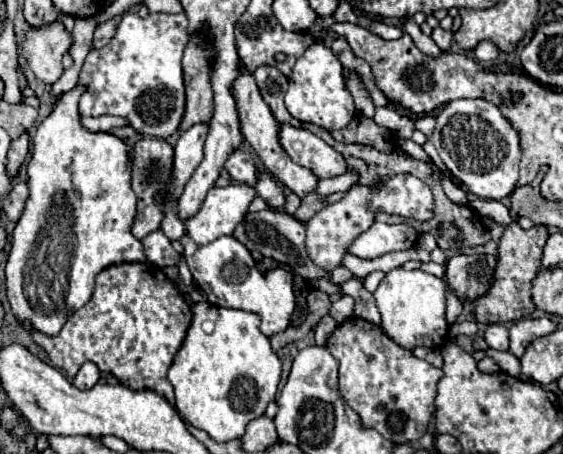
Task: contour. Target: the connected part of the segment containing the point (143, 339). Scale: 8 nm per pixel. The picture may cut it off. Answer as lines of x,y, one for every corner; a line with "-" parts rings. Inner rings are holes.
121,263
107,267
97,275
91,301
81,309
77,309
67,319
57,337
47,337
37,331
31,331
31,335
35,343
47,351
51,363
71,379
83,363
93,361
99,367
99,371
115,375
121,381
121,385
129,389
157,391
173,403
173,387
167,379
167,371
185,339
189,325
191,325
189,303
185,301
183,293
175,287
175,283
165,275
163,269
159,269
153,263

